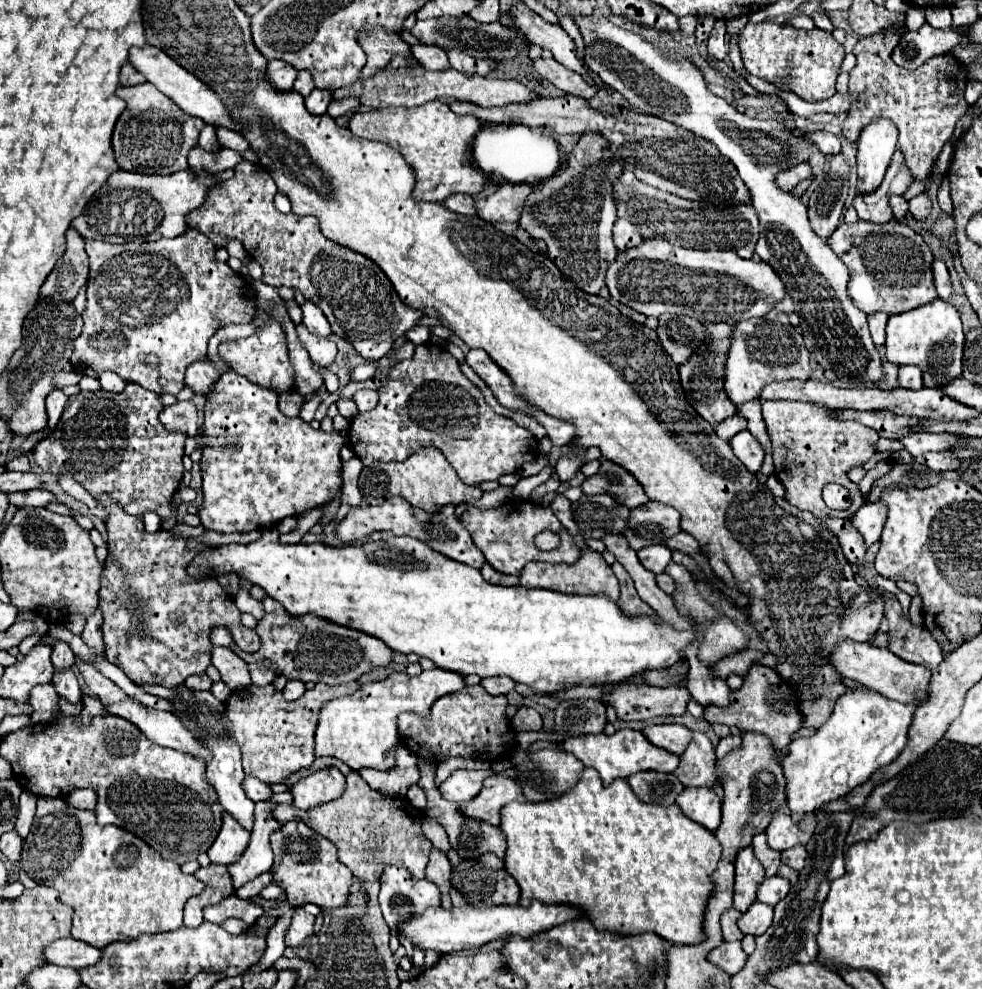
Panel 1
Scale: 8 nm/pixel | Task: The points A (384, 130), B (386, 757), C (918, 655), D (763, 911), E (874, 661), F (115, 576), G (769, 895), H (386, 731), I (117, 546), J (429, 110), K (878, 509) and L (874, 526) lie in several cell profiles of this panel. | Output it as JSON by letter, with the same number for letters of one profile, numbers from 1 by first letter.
{"A":1,"B":2,"C":3,"D":4,"E":5,"F":6,"G":7,"H":2,"I":6,"J":1,"K":8,"L":8}

